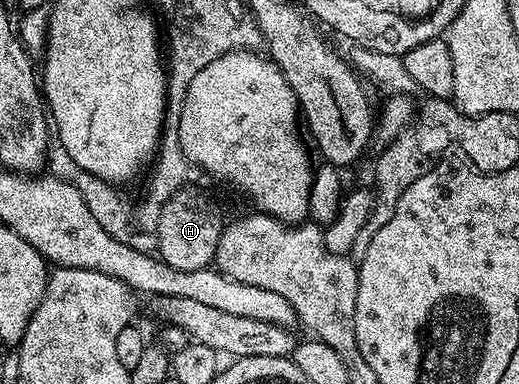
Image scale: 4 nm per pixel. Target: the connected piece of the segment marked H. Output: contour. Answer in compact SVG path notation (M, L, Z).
M190 184L177 189L156 215L158 257L181 271L206 269L216 259L218 240L223 229L218 208L195 186Z

